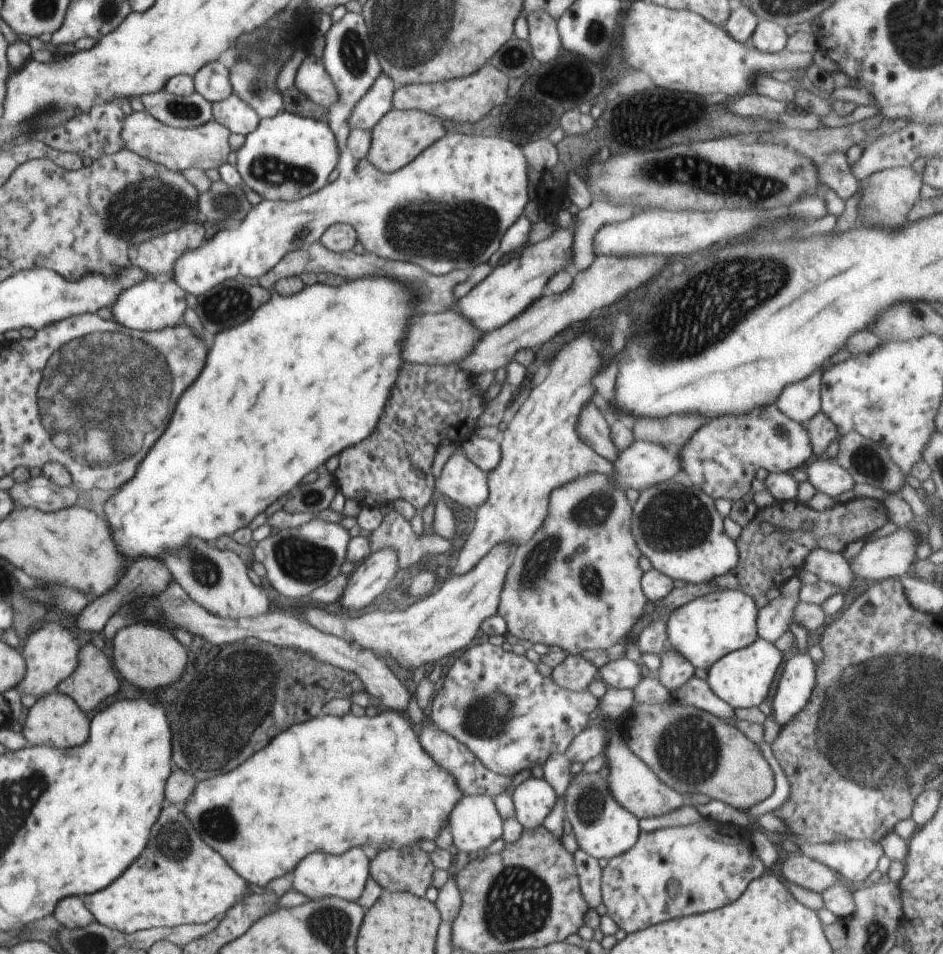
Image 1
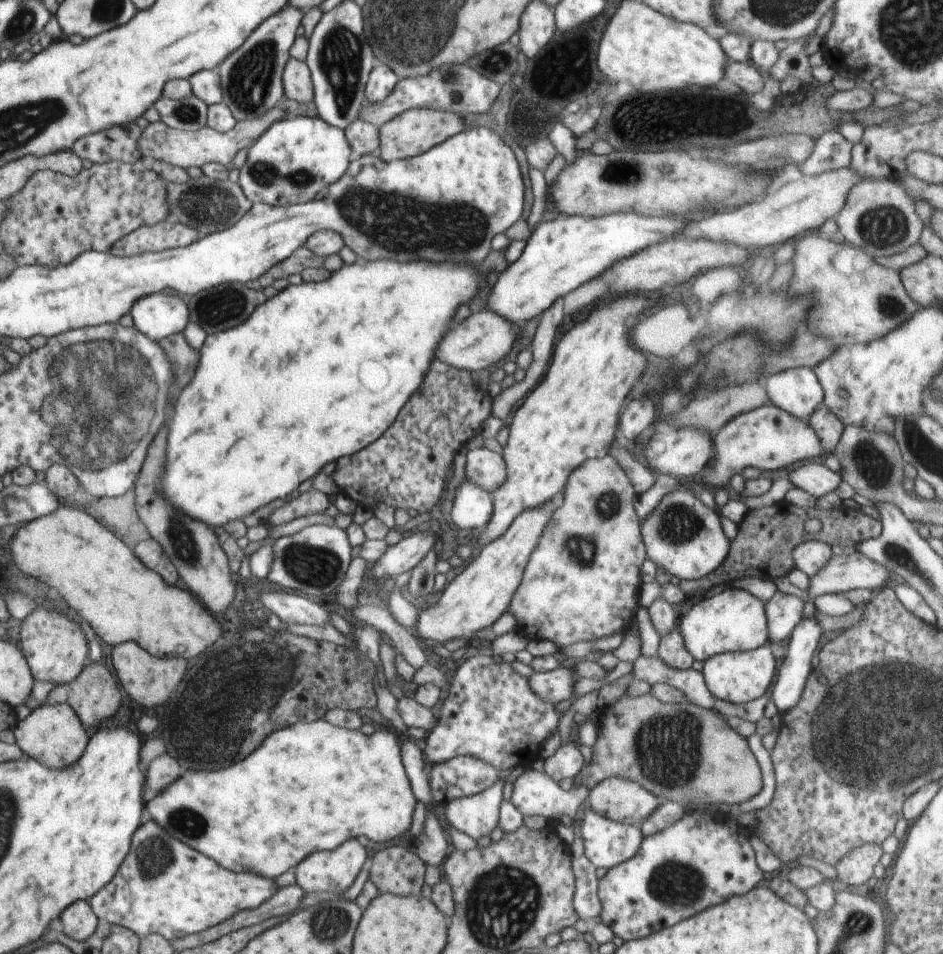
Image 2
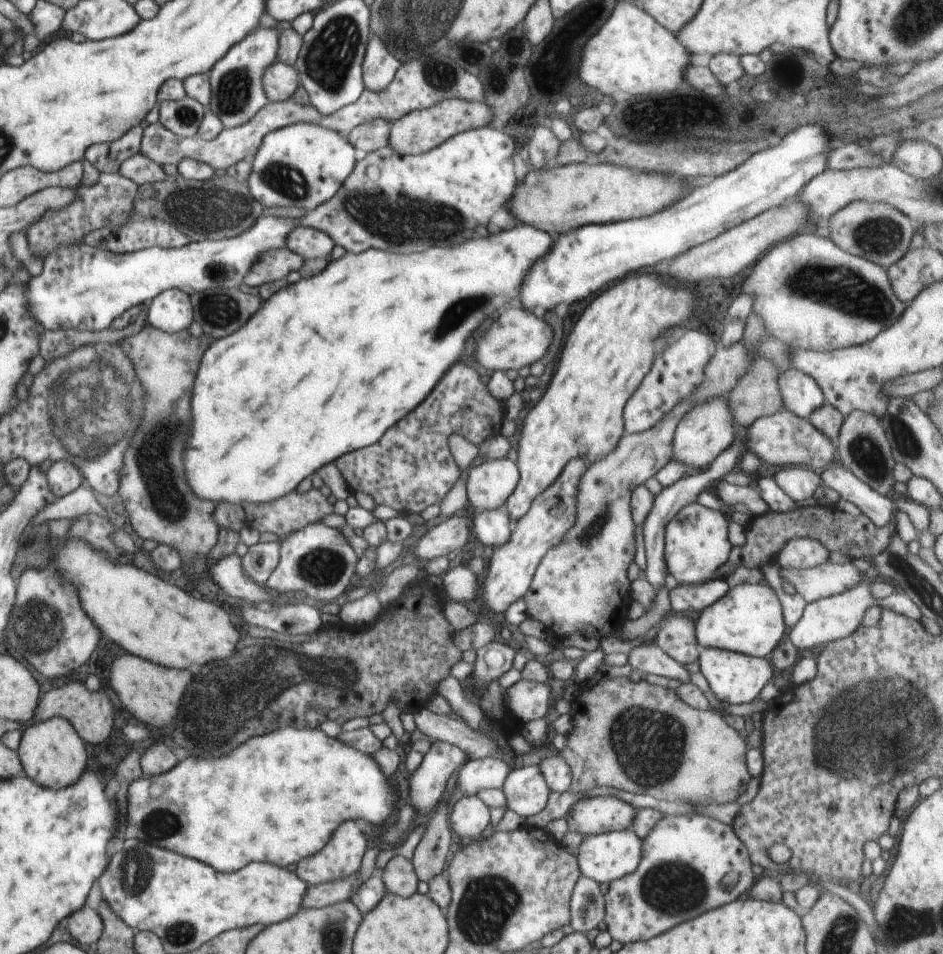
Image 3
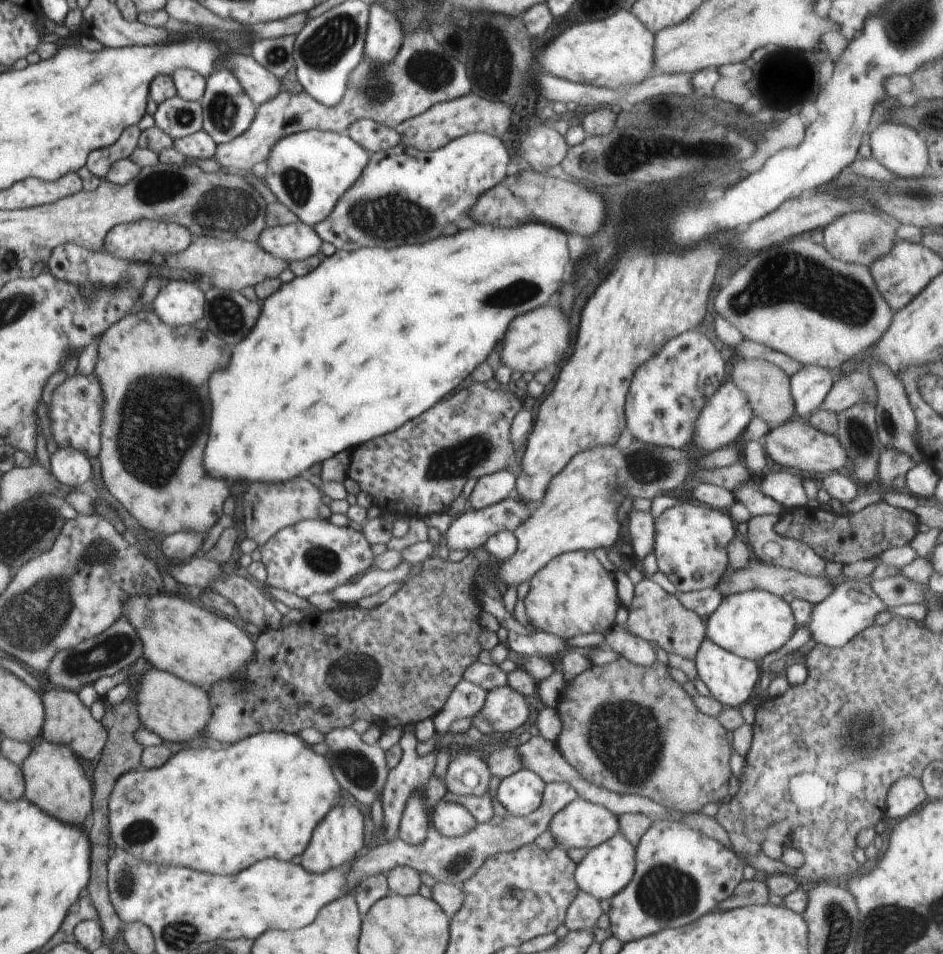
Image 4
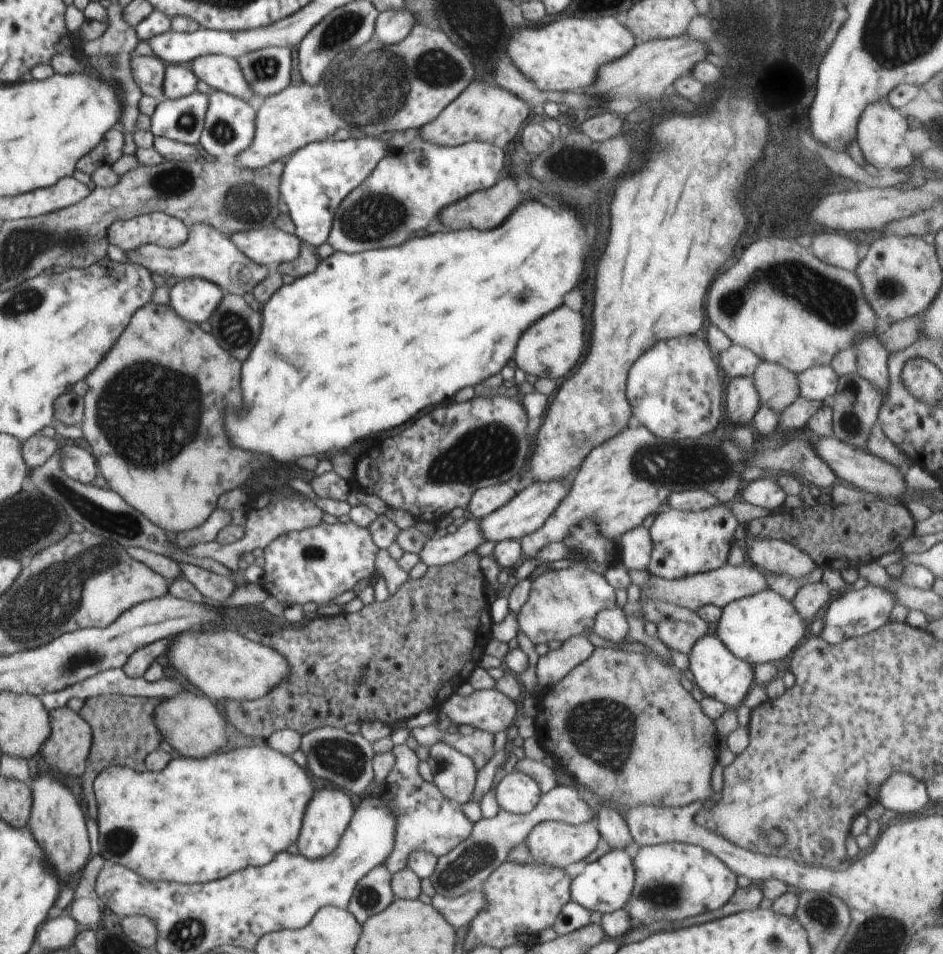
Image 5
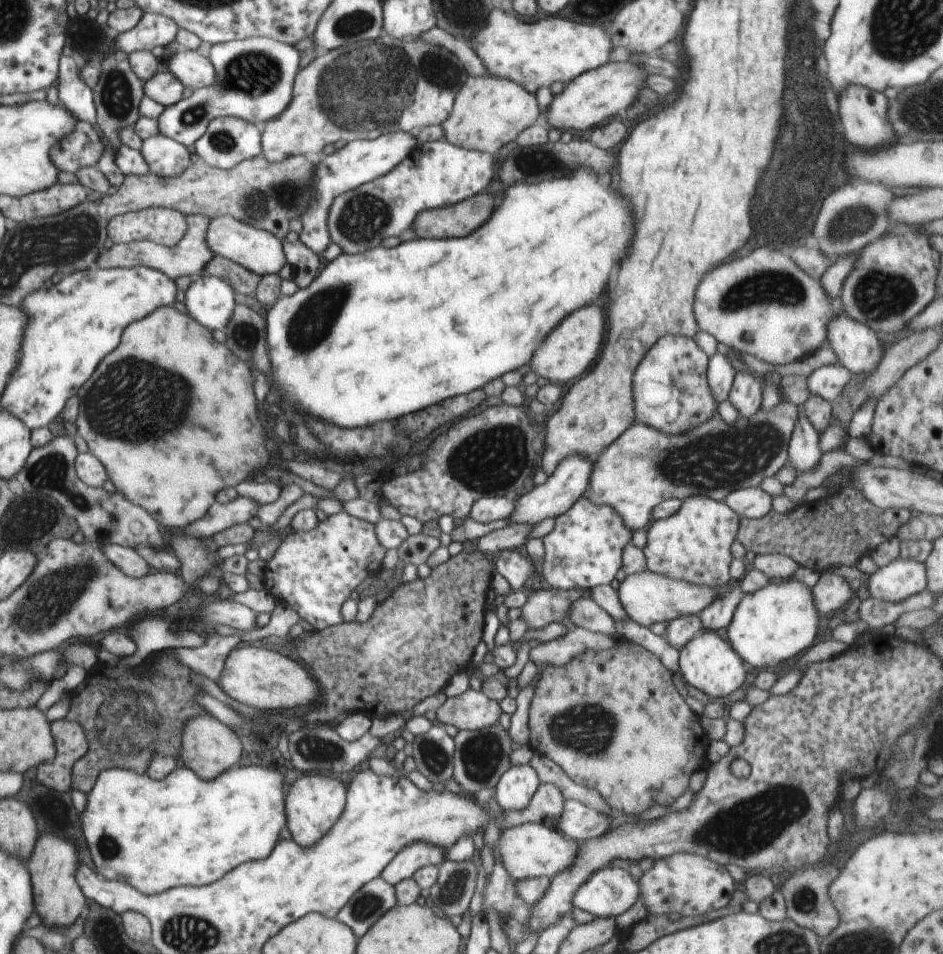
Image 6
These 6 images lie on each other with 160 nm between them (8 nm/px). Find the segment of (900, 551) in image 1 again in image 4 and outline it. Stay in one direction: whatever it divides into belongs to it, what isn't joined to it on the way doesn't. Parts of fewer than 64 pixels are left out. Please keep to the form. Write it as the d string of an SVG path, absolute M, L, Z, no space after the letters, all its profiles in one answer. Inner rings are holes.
M752 557L745 567L735 569L734 567L727 566L714 588L717 589L722 598L733 595L734 593L743 593L744 591L751 590L768 591L779 597L790 592L794 597L806 599L814 605L824 600L836 588L836 584L829 580L825 572L819 577L811 577L792 569L773 565L772 563L763 563L758 558Z

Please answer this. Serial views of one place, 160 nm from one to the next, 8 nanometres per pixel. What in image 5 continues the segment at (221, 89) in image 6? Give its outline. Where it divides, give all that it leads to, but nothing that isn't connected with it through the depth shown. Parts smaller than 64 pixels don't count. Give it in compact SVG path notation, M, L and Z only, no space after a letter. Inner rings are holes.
M264 47L236 60L255 94L271 97L290 86L291 48ZM194 92L179 99L164 99L151 116L151 133L195 146L205 123L209 94Z

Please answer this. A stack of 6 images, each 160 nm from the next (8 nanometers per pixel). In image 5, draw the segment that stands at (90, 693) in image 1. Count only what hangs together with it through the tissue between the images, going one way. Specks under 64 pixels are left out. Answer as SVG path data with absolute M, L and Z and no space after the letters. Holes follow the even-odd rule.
M66 706L49 712L51 735L41 749L50 770L66 776L80 776L92 746L90 725Z

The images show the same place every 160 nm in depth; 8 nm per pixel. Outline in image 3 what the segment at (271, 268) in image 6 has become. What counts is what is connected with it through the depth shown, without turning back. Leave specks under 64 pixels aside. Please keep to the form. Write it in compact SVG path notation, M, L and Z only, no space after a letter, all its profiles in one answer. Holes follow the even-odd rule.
M304 225L295 226L285 240L285 247L304 260L328 259L334 245L334 241L324 231Z

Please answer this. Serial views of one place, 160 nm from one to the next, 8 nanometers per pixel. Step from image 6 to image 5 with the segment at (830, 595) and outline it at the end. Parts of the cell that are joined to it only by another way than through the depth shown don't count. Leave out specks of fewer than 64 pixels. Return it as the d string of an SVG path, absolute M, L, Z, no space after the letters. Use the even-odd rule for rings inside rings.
M824 582L803 586L793 599L793 605L806 621L811 622L828 606L831 588Z

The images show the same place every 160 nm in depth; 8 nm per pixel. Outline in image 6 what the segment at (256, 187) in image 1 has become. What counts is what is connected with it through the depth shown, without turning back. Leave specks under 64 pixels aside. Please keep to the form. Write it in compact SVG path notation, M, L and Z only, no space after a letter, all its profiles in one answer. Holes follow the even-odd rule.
M398 130L384 133L379 137L352 140L342 143L330 156L320 155L316 160L315 172L313 173L313 200L309 201L309 208L301 217L303 229L299 240L308 245L319 257L332 242L327 227L327 218L331 202L335 196L343 192L358 188L363 184L372 182L378 177L388 174L395 166L407 159L418 146L415 133Z

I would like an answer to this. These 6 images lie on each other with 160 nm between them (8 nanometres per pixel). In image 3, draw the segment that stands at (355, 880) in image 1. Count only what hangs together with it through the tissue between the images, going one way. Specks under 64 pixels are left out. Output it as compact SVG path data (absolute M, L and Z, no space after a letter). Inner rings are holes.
M342 822L329 841L316 854L307 856L297 862L295 873L308 885L319 885L358 873L364 853L368 846L367 838L356 822Z

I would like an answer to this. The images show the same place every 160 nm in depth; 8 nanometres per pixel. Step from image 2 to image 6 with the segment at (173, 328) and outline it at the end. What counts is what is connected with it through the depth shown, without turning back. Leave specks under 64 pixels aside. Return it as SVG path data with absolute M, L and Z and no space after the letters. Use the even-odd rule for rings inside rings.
M200 277L185 292L185 305L190 316L202 326L224 330L232 318L235 290L231 284L218 277Z

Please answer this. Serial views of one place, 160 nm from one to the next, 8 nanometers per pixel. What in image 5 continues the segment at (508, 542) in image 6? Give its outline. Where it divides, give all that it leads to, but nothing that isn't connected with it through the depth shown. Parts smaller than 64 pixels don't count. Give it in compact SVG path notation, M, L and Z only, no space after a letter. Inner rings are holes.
M470 518L454 534L448 533L444 537L435 535L419 552L421 562L427 564L428 568L455 563L488 541L480 528L480 521Z

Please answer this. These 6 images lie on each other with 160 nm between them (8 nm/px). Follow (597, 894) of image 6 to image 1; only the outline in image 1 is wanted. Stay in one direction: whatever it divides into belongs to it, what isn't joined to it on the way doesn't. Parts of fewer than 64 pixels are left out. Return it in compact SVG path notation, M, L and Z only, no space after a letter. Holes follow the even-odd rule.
M597 773L571 777L566 790L565 818L570 820L580 850L602 860L620 856L636 844L639 837L639 818L622 808L610 794L607 779Z

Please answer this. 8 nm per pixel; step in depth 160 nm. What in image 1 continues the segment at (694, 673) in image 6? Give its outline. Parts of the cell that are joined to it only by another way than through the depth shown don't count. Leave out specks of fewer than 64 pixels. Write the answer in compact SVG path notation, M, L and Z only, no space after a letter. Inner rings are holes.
M758 638L756 642L747 647L732 651L717 660L708 669L707 683L718 698L734 709L758 707L768 698L780 664L782 664L782 652L776 648L774 643Z

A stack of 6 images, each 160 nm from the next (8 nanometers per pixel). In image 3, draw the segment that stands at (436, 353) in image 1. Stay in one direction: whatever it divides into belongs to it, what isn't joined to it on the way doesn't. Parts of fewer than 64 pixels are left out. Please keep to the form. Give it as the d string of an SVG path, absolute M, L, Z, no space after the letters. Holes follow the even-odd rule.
M522 304L502 311L495 317L483 338L477 338L478 353L475 360L484 368L493 371L520 370L540 361L552 344L552 328L543 318L538 318L538 314L540 312L526 310Z

